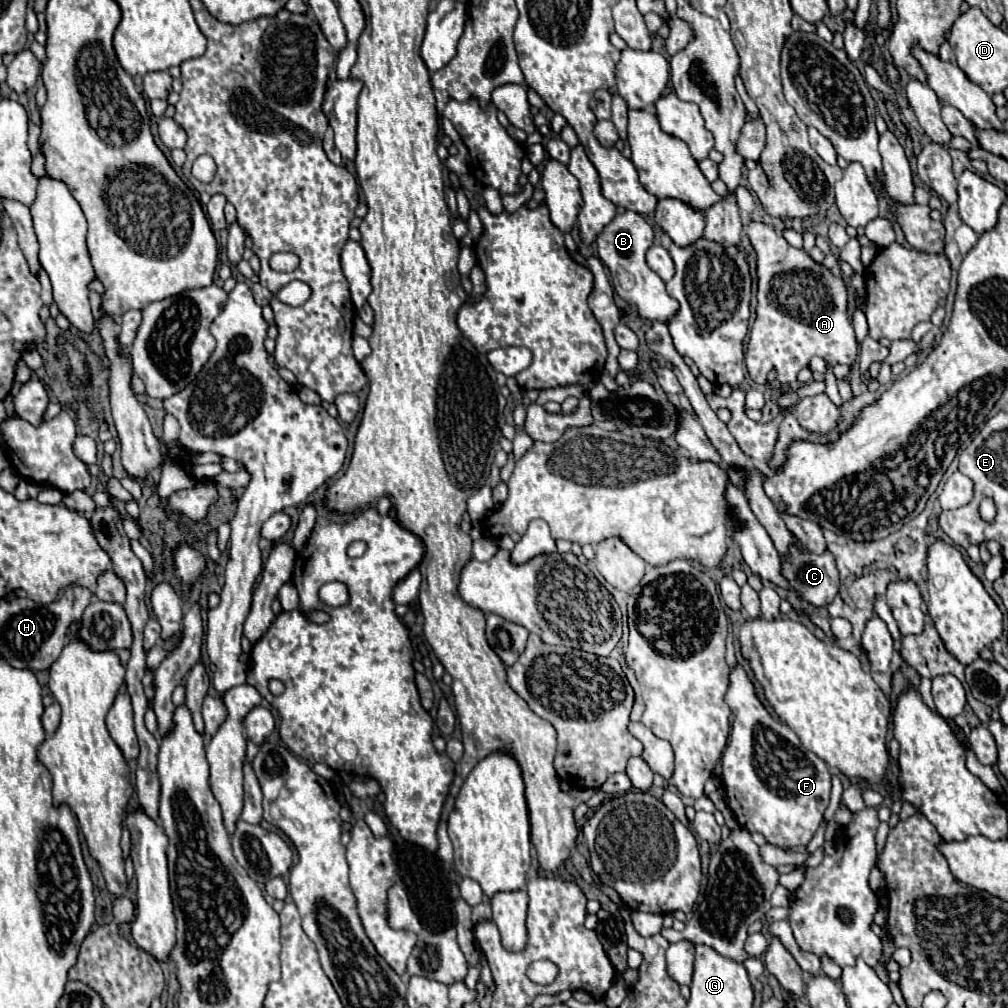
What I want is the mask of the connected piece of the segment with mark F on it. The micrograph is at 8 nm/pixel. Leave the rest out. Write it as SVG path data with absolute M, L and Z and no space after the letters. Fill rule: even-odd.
M735 668L731 672L731 684L725 696L725 702L733 710L733 726L731 734L727 738L727 746L723 752L723 784L727 792L727 806L735 814L735 820L741 828L747 832L759 832L767 838L769 844L775 844L779 848L799 848L807 846L817 832L823 814L829 806L829 794L831 794L831 774L827 764L807 750L797 734L787 726L775 720L765 706L755 696L755 688L743 668Z

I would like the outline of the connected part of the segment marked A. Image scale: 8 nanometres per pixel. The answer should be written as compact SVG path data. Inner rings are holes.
M751 220L745 234L757 254L757 306L745 354L751 380L769 386L767 376L775 372L779 384L795 384L799 370L807 368L813 356L821 356L827 364L853 364L859 344L847 314L849 296L843 278L815 262L803 248L787 244L765 222Z

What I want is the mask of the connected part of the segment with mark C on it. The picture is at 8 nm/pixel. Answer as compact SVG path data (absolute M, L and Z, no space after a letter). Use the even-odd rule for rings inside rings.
M795 542L789 546L789 552L781 556L781 574L789 582L789 592L799 596L803 602L809 602L817 608L829 606L839 592L839 570L835 564L835 556L825 550L823 554L809 552L807 548L799 548Z

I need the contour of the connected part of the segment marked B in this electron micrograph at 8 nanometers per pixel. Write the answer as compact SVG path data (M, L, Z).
M625 211L621 216L615 216L597 236L599 258L609 268L613 286L617 294L637 310L639 318L645 322L663 322L669 324L671 318L679 312L679 302L671 298L665 290L665 282L647 266L645 250L653 244L653 230L651 226L637 214Z

